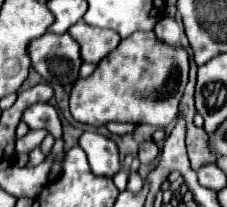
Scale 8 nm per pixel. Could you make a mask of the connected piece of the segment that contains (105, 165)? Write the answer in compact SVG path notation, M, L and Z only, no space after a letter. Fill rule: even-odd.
M85 132L79 140L79 146L85 150L91 170L97 176L113 176L121 164L119 164L119 148L115 140L97 134L97 132Z

